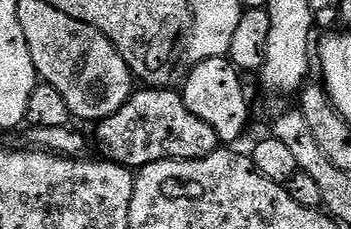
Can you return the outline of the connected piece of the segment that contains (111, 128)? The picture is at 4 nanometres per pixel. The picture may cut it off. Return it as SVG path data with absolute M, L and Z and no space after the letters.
M169 87L134 90L123 106L96 127L97 143L105 154L102 156L130 169L168 159L202 159L219 150L215 129L187 109L180 90Z

